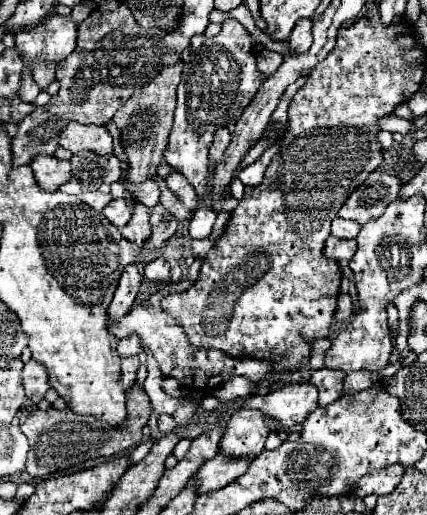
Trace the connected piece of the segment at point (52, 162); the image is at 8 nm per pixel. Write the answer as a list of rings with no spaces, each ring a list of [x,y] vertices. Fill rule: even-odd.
[[[39,156],[31,162],[35,178],[45,192],[57,192],[65,182],[71,180],[71,166],[67,160],[59,160],[55,156]]]

